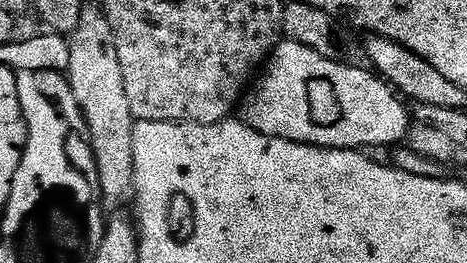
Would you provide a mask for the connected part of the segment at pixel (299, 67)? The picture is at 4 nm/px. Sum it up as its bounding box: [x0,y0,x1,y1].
[238,38,410,151]

